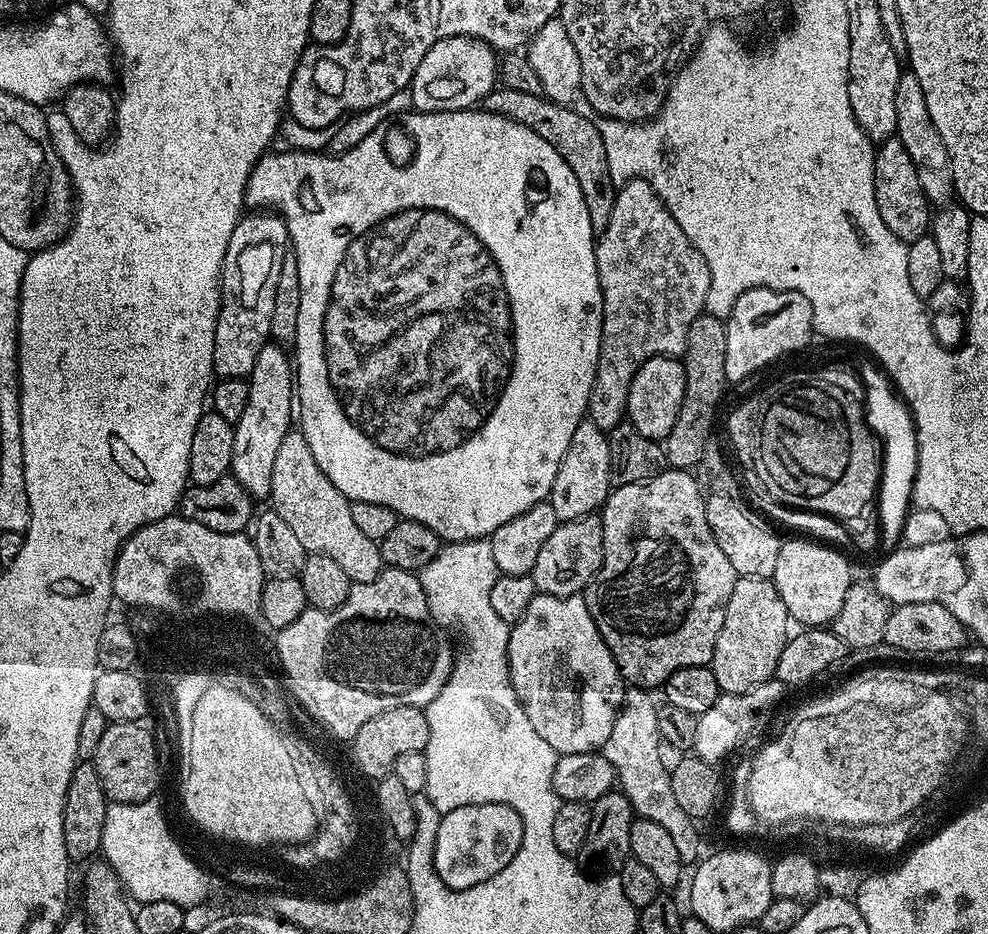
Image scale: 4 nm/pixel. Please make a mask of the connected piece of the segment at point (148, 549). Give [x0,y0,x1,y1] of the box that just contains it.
[112,514,266,616]

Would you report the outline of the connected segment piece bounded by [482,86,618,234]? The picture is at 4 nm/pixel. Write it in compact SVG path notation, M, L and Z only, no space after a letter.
M503 86L493 88L482 104L487 111L518 120L534 130L538 138L546 138L546 142L550 142L554 150L558 150L558 154L566 158L566 166L574 170L574 178L578 178L578 186L582 189L593 233L604 232L606 222L610 222L610 210L614 210L618 185L610 178L610 165L606 163L606 142L602 142L601 128L596 125L595 119L591 115L588 117L575 112L575 107L556 104L543 94L522 94L522 90L510 90Z

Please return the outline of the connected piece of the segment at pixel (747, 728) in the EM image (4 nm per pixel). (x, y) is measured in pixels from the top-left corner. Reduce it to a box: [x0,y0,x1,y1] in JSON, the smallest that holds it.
[693,678,787,765]

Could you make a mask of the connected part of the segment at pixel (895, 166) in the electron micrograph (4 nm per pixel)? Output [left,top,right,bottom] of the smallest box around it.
[874,140,930,245]

